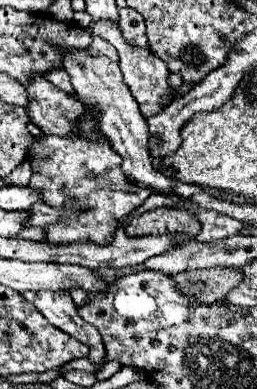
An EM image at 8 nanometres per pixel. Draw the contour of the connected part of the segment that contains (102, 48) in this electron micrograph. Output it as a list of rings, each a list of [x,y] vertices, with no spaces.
[[[93,37],[93,43],[89,45],[87,53],[93,55],[93,57],[101,57],[101,55],[103,55],[103,57],[107,57],[107,59],[111,59],[111,61],[117,61],[117,51],[115,51],[115,47],[113,47],[111,43],[103,41],[101,37]]]

